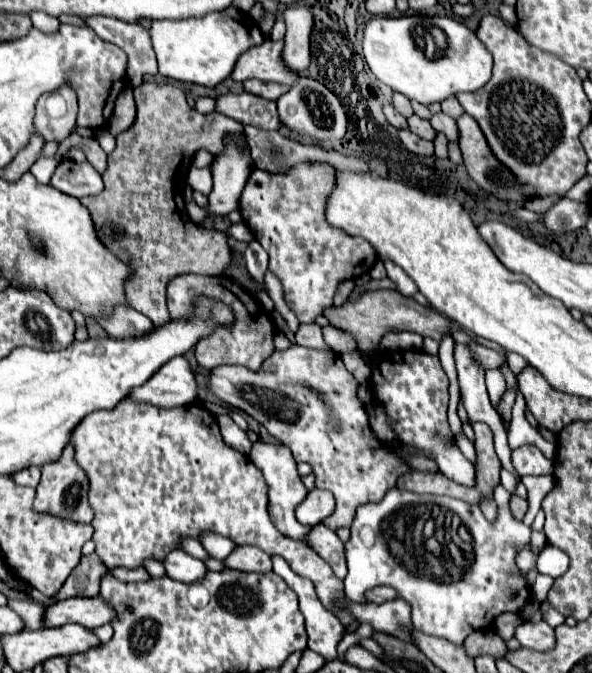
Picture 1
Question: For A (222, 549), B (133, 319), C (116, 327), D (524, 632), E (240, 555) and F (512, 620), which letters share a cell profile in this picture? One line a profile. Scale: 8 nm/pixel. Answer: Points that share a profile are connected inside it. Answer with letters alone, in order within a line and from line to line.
A
B C
D
E
F

